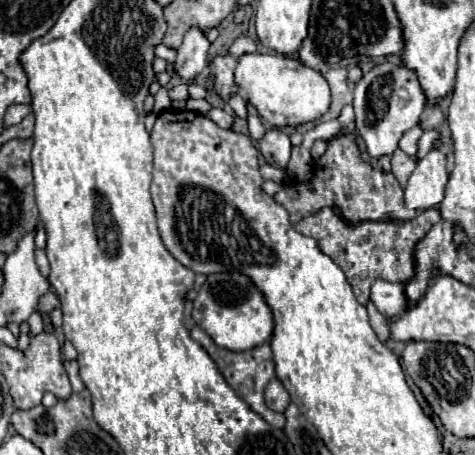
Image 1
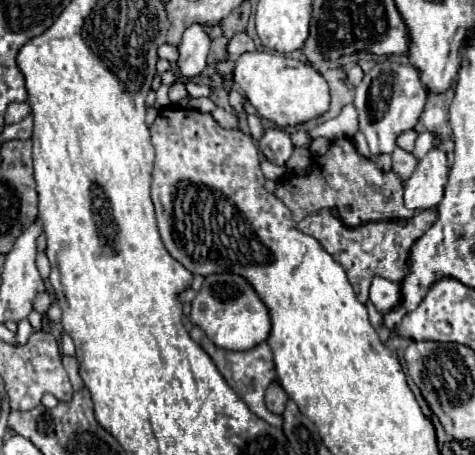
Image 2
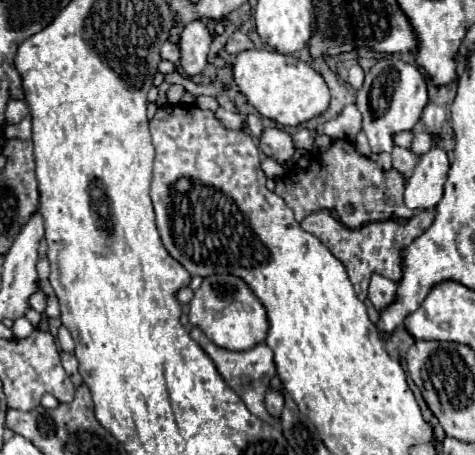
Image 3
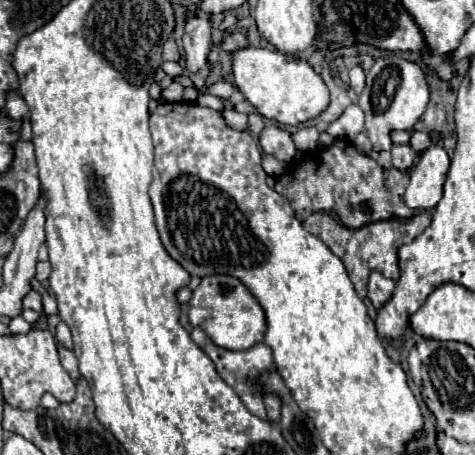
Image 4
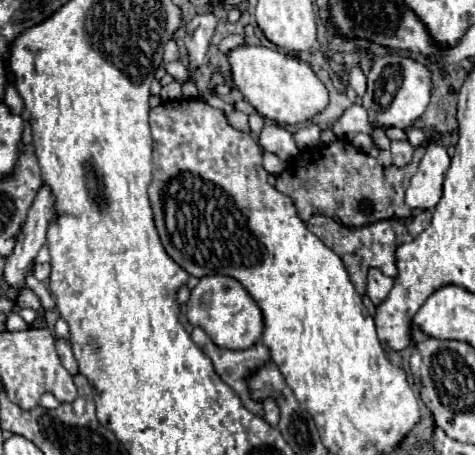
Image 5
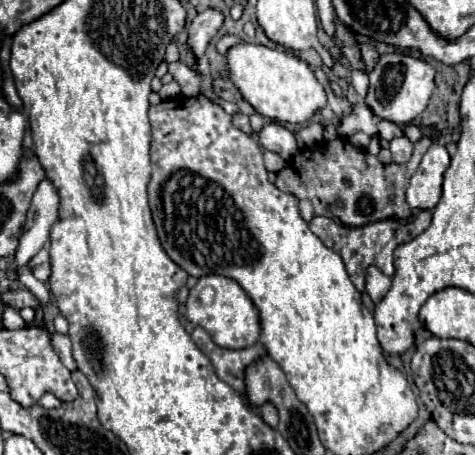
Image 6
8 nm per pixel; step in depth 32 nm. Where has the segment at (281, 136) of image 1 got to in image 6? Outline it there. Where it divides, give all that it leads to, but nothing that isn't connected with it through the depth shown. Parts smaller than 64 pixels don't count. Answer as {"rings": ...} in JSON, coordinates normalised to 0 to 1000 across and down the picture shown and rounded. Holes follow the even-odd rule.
{"rings":[[[568,268],[547,286],[547,316],[556,330],[581,334],[585,343],[594,343],[598,352],[611,352],[615,343],[623,343],[627,334],[627,316],[623,303],[611,286],[602,286],[594,273],[585,268]]]}

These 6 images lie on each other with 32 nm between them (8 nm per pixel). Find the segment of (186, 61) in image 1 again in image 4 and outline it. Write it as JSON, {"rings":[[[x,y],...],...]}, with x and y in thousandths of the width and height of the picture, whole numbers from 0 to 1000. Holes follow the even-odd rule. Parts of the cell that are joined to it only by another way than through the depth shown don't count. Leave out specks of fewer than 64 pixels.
{"rings":[[[413,35],[392,48],[387,79],[383,79],[383,105],[387,105],[387,132],[392,132],[387,149],[400,163],[434,145],[434,127],[438,127],[442,97],[446,97],[442,66],[446,66],[442,40],[434,35]]]}

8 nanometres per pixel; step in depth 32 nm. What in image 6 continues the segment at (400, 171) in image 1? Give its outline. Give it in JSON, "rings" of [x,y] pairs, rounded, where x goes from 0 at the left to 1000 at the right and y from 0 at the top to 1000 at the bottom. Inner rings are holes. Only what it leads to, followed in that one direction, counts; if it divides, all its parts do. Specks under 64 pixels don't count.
{"rings":[[[855,299],[834,303],[834,308],[821,312],[821,334],[825,334],[825,352],[834,360],[851,360],[867,343],[867,312]]]}

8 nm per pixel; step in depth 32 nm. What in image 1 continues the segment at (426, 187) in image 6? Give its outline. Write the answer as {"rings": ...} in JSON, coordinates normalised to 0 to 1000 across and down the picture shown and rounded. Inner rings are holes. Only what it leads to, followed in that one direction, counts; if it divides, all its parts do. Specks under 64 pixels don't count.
{"rings":[[[905,330],[893,347],[880,352],[876,374],[859,391],[851,413],[855,457],[888,466],[922,453],[935,435],[939,400],[939,343],[926,330]]]}

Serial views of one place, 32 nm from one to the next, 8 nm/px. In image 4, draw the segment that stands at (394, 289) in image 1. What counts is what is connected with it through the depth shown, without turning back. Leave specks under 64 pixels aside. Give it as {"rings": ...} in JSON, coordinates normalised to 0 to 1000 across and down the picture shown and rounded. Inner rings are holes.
{"rings":[[[783,598],[779,620],[775,620],[775,655],[783,659],[787,677],[808,673],[825,655],[829,633],[834,633],[829,615],[800,607],[800,598]]]}

